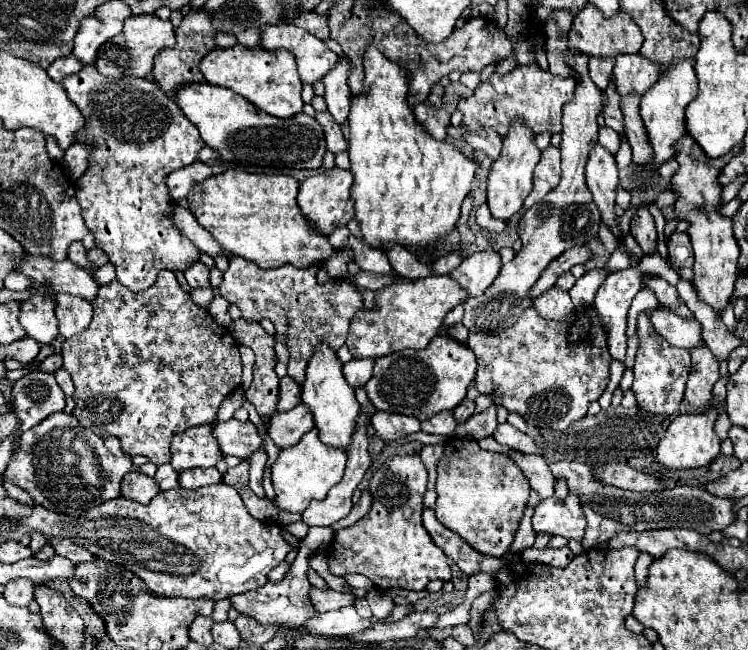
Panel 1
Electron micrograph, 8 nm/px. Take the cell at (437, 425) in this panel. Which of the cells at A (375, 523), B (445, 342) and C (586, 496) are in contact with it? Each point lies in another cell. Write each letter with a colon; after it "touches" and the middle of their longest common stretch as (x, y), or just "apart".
A: apart
B: touches (435, 413)
C: apart

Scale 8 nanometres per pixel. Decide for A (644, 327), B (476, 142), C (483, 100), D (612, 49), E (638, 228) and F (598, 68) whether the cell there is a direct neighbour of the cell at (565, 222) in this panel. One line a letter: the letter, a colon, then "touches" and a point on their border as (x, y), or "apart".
A: apart
B: apart
C: touches (563, 106)
D: touches (581, 53)
E: apart
F: touches (590, 77)

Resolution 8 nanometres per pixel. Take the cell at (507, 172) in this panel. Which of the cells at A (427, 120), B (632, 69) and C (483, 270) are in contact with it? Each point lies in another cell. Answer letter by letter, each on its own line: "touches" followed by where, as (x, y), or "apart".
A: apart
B: apart
C: apart

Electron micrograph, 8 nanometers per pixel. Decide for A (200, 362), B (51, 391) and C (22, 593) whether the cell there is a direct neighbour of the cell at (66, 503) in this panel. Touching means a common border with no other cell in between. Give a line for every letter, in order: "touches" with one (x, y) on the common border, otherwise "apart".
A: touches (100, 435)
B: touches (40, 421)
C: apart

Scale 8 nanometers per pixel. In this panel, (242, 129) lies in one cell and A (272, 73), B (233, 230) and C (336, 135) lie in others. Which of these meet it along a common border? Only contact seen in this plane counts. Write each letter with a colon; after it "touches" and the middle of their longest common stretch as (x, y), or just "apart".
A: touches (251, 101)
B: touches (256, 172)
C: touches (323, 132)

